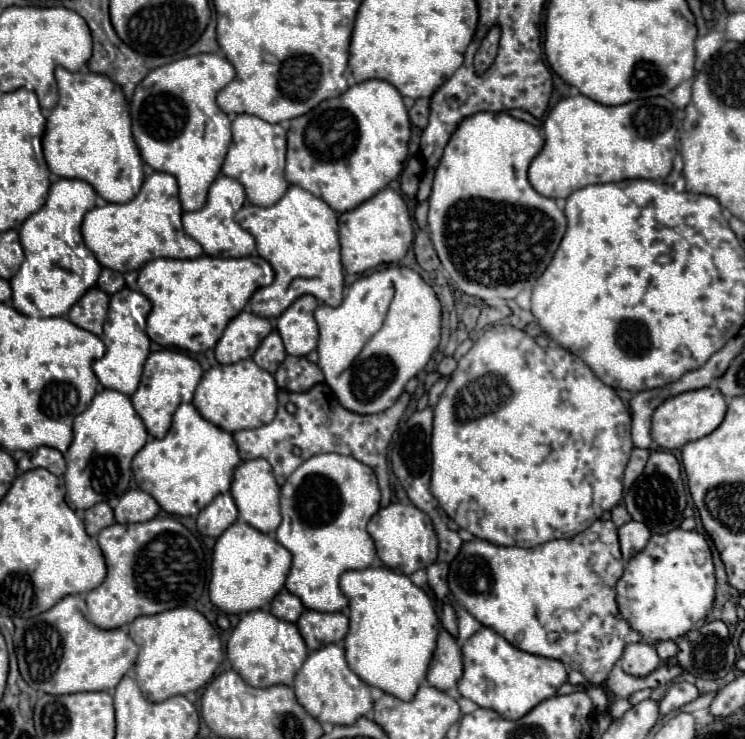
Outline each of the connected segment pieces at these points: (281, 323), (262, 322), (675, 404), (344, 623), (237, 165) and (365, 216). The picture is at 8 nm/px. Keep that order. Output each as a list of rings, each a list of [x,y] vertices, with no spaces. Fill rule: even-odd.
[[[300,296],[290,308],[278,318],[276,330],[288,354],[306,356],[316,348],[318,342],[318,326],[314,320],[314,310],[318,300],[314,296]]]
[[[240,312],[226,326],[222,338],[218,340],[214,354],[220,364],[234,364],[238,360],[252,358],[258,344],[272,332],[268,318],[254,316],[252,312]]]
[[[700,388],[694,392],[682,392],[678,396],[672,396],[664,400],[654,416],[652,416],[652,440],[662,448],[662,450],[676,450],[682,448],[688,442],[694,442],[702,436],[708,436],[714,432],[726,414],[726,400],[718,388]]]
[[[306,610],[296,622],[306,646],[310,650],[318,650],[326,644],[342,642],[348,632],[348,616],[342,612],[316,612]]]
[[[238,114],[232,122],[232,144],[228,148],[222,174],[236,178],[252,204],[256,206],[272,206],[276,204],[288,182],[284,178],[284,160],[286,160],[286,130],[280,124],[270,124],[258,116]]]
[[[384,188],[376,196],[356,206],[354,210],[342,212],[338,216],[338,222],[340,222],[342,264],[348,274],[362,274],[380,264],[392,264],[402,260],[414,240],[410,211],[402,196],[392,188]]]

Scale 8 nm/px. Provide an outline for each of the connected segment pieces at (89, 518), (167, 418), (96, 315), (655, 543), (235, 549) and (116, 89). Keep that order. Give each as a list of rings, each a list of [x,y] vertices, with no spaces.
[[[100,502],[92,508],[88,508],[84,512],[84,524],[86,524],[86,532],[90,536],[98,536],[98,532],[110,524],[114,524],[114,514],[112,508],[108,506],[108,502]]]
[[[158,350],[152,352],[146,360],[142,382],[132,394],[132,404],[138,416],[142,418],[146,430],[154,438],[164,438],[172,426],[172,416],[182,400],[192,400],[194,390],[202,378],[202,366],[180,350]]]
[[[92,288],[82,296],[82,300],[78,300],[78,304],[74,304],[74,308],[68,312],[68,320],[100,336],[108,314],[108,304],[110,304],[110,296],[100,288]]]
[[[676,528],[652,536],[648,546],[626,566],[616,584],[616,602],[622,618],[642,634],[650,644],[658,640],[676,640],[706,618],[714,602],[714,564],[712,552],[696,530]]]
[[[238,520],[234,522],[214,546],[210,600],[227,615],[258,610],[268,604],[284,586],[292,554],[268,534]]]
[[[56,68],[60,100],[42,138],[50,172],[60,178],[86,180],[106,202],[130,202],[142,188],[144,162],[132,136],[130,110],[122,88],[106,74]]]

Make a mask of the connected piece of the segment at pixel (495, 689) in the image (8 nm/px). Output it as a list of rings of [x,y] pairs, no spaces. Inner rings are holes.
[[[480,628],[472,638],[468,638],[462,646],[462,656],[464,676],[458,682],[460,694],[482,708],[496,710],[508,720],[522,718],[536,704],[552,698],[566,682],[566,668],[560,660],[522,652],[492,628]]]

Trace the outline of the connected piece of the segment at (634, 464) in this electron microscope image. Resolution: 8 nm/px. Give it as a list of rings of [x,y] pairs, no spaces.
[[[634,448],[632,450],[632,456],[630,456],[630,462],[626,466],[626,474],[624,474],[624,488],[630,488],[630,484],[642,474],[646,462],[648,462],[648,456],[650,452],[644,450],[644,448]]]

